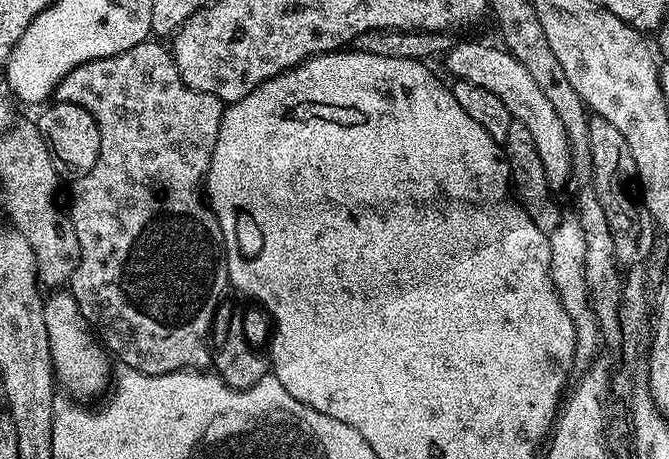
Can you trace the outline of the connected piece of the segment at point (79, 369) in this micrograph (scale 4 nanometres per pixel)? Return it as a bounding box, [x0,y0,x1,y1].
[42,290,114,397]

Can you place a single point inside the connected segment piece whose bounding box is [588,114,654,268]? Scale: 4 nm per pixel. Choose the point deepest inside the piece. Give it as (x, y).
(613, 164)

